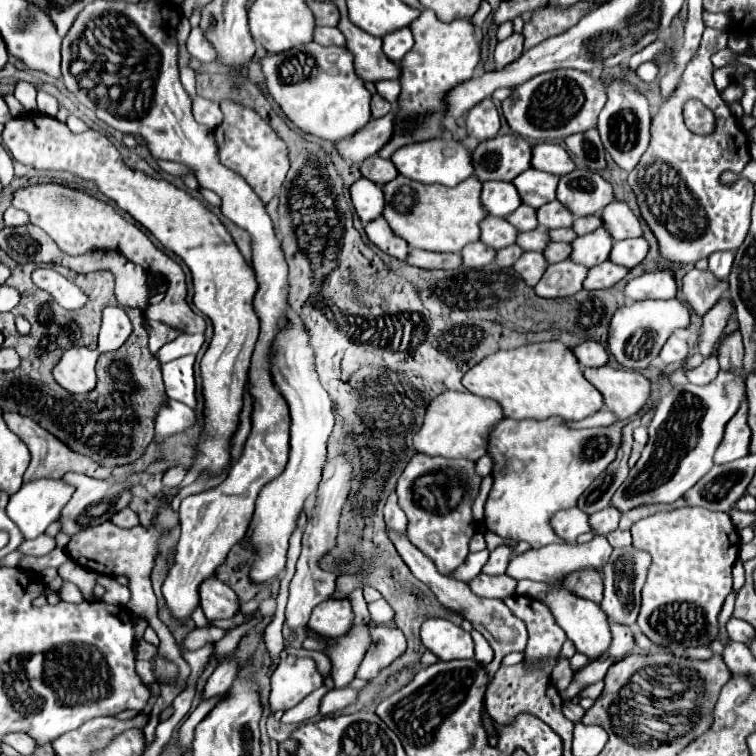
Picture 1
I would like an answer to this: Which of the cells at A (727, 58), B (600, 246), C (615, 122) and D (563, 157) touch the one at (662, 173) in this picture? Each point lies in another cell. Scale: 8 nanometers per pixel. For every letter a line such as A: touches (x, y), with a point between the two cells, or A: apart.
A: touches (714, 53)
B: apart
C: touches (646, 147)
D: apart

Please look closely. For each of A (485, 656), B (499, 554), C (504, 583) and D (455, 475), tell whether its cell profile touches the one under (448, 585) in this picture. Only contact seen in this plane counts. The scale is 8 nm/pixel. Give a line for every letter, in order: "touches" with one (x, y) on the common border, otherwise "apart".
A: touches (488, 644)
B: apart
C: touches (480, 595)
D: touches (426, 556)

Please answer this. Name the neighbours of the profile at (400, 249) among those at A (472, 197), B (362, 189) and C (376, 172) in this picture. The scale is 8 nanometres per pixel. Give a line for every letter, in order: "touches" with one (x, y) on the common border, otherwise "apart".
A: touches (395, 231)
B: touches (372, 220)
C: apart

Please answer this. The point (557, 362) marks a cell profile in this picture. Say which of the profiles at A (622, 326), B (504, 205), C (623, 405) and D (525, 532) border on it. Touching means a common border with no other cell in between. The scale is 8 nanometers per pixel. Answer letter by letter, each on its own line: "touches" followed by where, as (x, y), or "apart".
A: apart
B: apart
C: touches (594, 386)
D: touches (533, 419)

